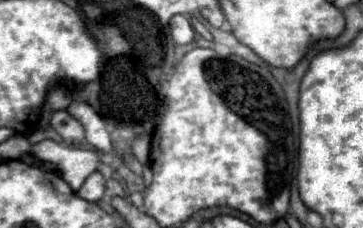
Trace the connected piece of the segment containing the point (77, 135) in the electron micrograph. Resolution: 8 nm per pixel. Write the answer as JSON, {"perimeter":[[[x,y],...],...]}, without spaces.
{"perimeter":[[[56,111],[52,115],[50,125],[58,131],[58,135],[62,137],[64,143],[68,143],[68,145],[84,143],[84,127],[74,117],[70,117],[66,111]]]}

